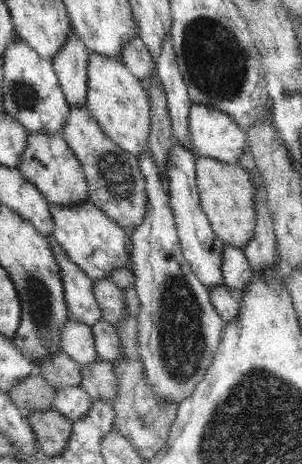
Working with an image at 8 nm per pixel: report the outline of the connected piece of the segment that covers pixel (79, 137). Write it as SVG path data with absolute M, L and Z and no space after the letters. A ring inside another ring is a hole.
M73 103L69 105L69 111L69 120L61 133L81 162L89 186L90 200L117 225L122 228L130 227L134 231L143 223L143 217L147 213L147 201L149 201L145 192L145 176L141 174L137 156L121 149L109 139L85 105Z

